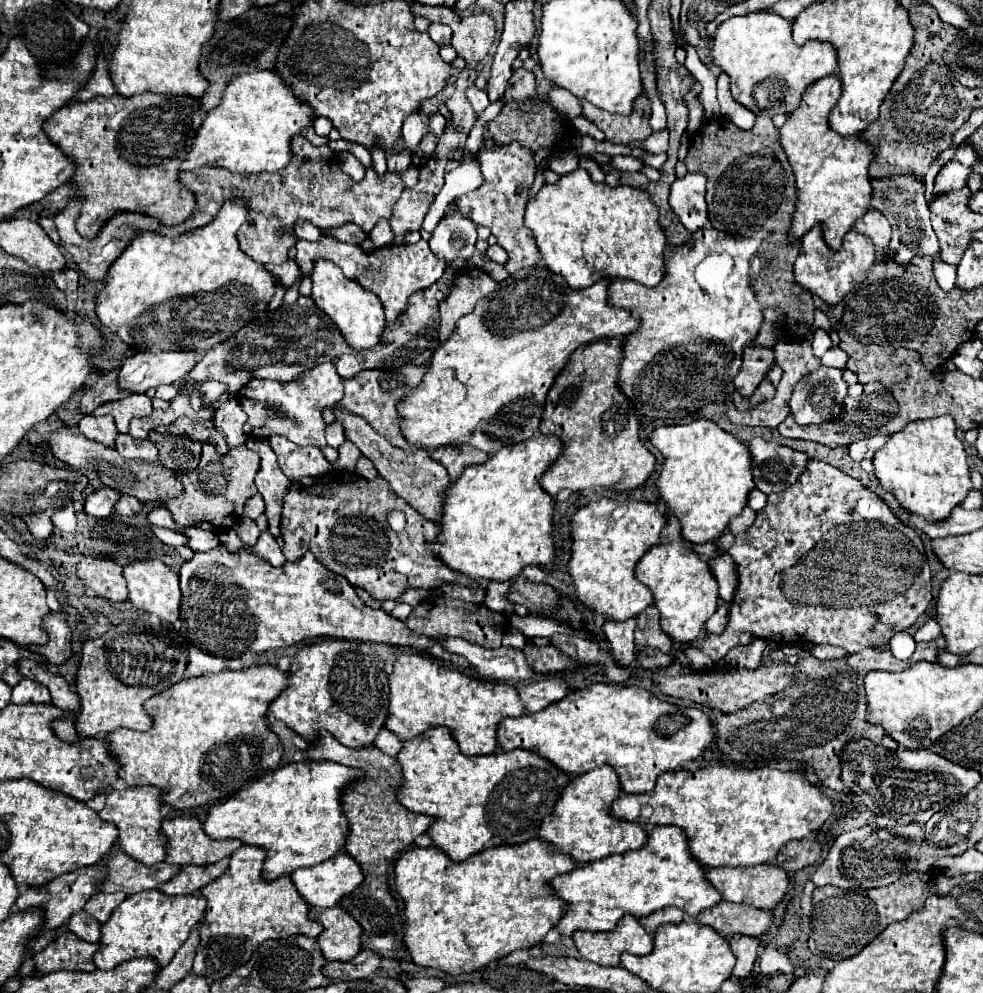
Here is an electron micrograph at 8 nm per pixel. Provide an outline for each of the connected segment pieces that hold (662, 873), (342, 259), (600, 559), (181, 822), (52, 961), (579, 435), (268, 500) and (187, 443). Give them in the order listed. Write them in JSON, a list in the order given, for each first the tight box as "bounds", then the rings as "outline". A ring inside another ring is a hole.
[{"bounds":[550,826,722,936],"outline":[[[654,826],[648,830],[648,840],[640,850],[614,854],[550,880],[554,894],[568,904],[554,930],[562,936],[572,936],[576,930],[608,932],[614,930],[614,924],[618,924],[624,914],[642,918],[666,906],[676,906],[696,918],[698,912],[722,900],[710,882],[706,882],[704,874],[706,870],[690,858],[682,830],[676,826]]]},{"bounds":[296,236,446,324],"outline":[[[324,236],[314,244],[308,242],[308,240],[296,240],[296,250],[298,250],[296,262],[302,266],[304,274],[308,274],[308,262],[312,258],[324,258],[324,260],[330,260],[336,266],[340,266],[346,278],[354,280],[362,288],[376,294],[380,298],[382,306],[384,306],[388,324],[392,324],[398,318],[398,314],[402,314],[410,294],[432,286],[446,270],[446,262],[432,254],[426,240],[420,240],[420,242],[412,244],[412,246],[408,246],[408,244],[392,244],[392,246],[372,250],[372,252],[364,252],[360,246],[344,244],[344,242],[338,242],[334,238]]]},{"bounds":[568,498,666,622],"outline":[[[600,498],[582,506],[572,516],[572,556],[568,562],[578,602],[614,622],[634,618],[648,608],[652,604],[650,592],[640,582],[634,582],[634,566],[648,548],[660,542],[664,526],[666,516],[650,502],[626,502],[616,508],[614,500]]]},{"bounds":[162,816,242,866],"outline":[[[178,816],[172,820],[164,820],[162,822],[162,834],[166,836],[166,858],[164,858],[164,862],[178,864],[178,866],[214,864],[214,862],[230,856],[234,850],[238,850],[238,846],[242,846],[240,842],[234,842],[234,840],[210,840],[202,830],[202,822],[194,816]]]},{"bounds":[32,932,98,974],"outline":[[[64,932],[56,940],[52,940],[44,950],[36,952],[32,960],[36,970],[42,974],[50,974],[56,970],[92,972],[96,970],[96,966],[92,964],[94,950],[98,950],[98,944],[84,942],[76,934]]]},{"bounds":[540,338,654,496],"outline":[[[618,338],[598,340],[578,348],[576,352],[570,354],[568,364],[562,368],[552,388],[548,390],[546,406],[544,406],[542,422],[540,422],[540,432],[558,436],[564,446],[562,454],[550,464],[550,468],[542,474],[542,480],[540,480],[542,490],[546,490],[550,496],[556,496],[564,488],[572,492],[582,492],[594,486],[604,486],[612,490],[632,490],[640,486],[654,470],[654,456],[642,446],[638,438],[640,424],[636,422],[634,406],[622,396],[616,384],[618,362],[622,362],[620,348],[622,348],[622,340]]]},{"bounds":[246,438,290,538],"outline":[[[248,438],[246,446],[260,456],[260,468],[255,478],[256,488],[266,504],[266,518],[268,518],[268,532],[278,538],[280,536],[280,514],[282,514],[282,500],[286,494],[286,484],[290,480],[283,474],[276,454],[270,450],[268,440]]]},{"bounds":[150,432,202,472],"outline":[[[158,432],[150,434],[150,442],[158,448],[160,464],[174,472],[190,472],[200,462],[200,448],[202,448],[200,442]]]}]

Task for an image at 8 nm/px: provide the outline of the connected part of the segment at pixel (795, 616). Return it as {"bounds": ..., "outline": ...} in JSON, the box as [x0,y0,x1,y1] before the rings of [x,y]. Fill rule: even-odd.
{"bounds":[698,458,932,662],"outline":[[[810,458],[804,472],[798,476],[798,480],[792,486],[788,486],[780,494],[768,496],[768,504],[764,506],[764,510],[760,510],[756,514],[754,524],[746,532],[734,536],[734,544],[728,550],[728,554],[734,558],[736,572],[738,572],[736,594],[730,602],[732,620],[728,620],[728,626],[720,636],[700,636],[700,640],[698,640],[698,648],[702,652],[706,652],[714,662],[722,660],[728,654],[728,650],[740,642],[742,632],[750,632],[756,638],[764,638],[768,642],[778,642],[778,644],[796,644],[796,646],[798,644],[816,644],[816,642],[830,644],[830,646],[838,646],[838,648],[846,650],[848,654],[856,654],[856,652],[870,648],[870,646],[888,646],[888,640],[892,638],[892,634],[910,628],[916,622],[916,618],[920,614],[924,614],[924,610],[928,608],[928,604],[932,600],[930,566],[926,560],[924,544],[922,544],[920,536],[916,534],[916,530],[904,526],[892,514],[892,510],[882,502],[882,498],[878,498],[872,490],[864,488],[860,480],[854,480],[852,476],[836,470],[834,466],[830,466],[818,458]]]}

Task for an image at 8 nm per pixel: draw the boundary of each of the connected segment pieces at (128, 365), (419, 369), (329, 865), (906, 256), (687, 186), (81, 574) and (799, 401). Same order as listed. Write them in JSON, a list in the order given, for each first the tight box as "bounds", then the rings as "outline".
[{"bounds":[118,350,198,392],"outline":[[[191,350],[182,351],[163,351],[158,354],[152,352],[138,352],[132,358],[128,358],[118,374],[118,384],[122,390],[130,390],[130,392],[146,392],[148,388],[158,388],[162,384],[174,384],[180,382],[196,364],[198,364],[198,352]]]},{"bounds":[338,366,426,450],"outline":[[[402,366],[396,372],[386,372],[386,370],[364,370],[356,374],[354,378],[344,380],[344,398],[338,402],[342,410],[348,410],[360,418],[364,418],[382,438],[388,442],[394,442],[394,446],[402,446],[406,450],[416,450],[416,446],[410,446],[404,438],[402,432],[398,430],[398,418],[394,414],[396,404],[410,392],[418,382],[422,380],[426,372],[426,366]]]},{"bounds":[290,852,362,908],"outline":[[[340,852],[316,866],[294,870],[290,878],[310,906],[332,908],[344,894],[360,886],[362,870],[354,858]]]},{"bounds":[870,176,938,264],"outline":[[[888,176],[888,178],[870,178],[872,200],[870,208],[882,212],[892,224],[892,240],[890,250],[894,252],[892,260],[896,264],[910,262],[914,254],[930,254],[938,256],[938,240],[934,238],[934,230],[930,224],[930,210],[924,198],[926,184],[912,176]]]},{"bounds":[670,172,708,230],"outline":[[[688,172],[684,178],[672,182],[670,208],[680,218],[686,230],[700,230],[708,224],[706,210],[706,176]]]},{"bounds":[78,556,128,602],"outline":[[[84,556],[78,564],[78,578],[96,592],[96,596],[112,600],[112,602],[124,602],[128,600],[126,582],[122,576],[122,566],[114,560],[106,558],[90,558]]]},{"bounds":[790,366,848,424],"outline":[[[820,366],[804,376],[792,390],[790,410],[798,424],[822,424],[832,414],[842,410],[848,384],[842,380],[842,370]]]}]

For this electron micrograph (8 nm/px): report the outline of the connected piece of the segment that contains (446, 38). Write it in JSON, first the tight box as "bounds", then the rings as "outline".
{"bounds":[428,24,452,46],"outline":[[[430,24],[430,26],[428,26],[428,36],[430,36],[436,44],[444,46],[444,44],[450,44],[450,40],[452,40],[452,30],[450,30],[446,24]]]}

